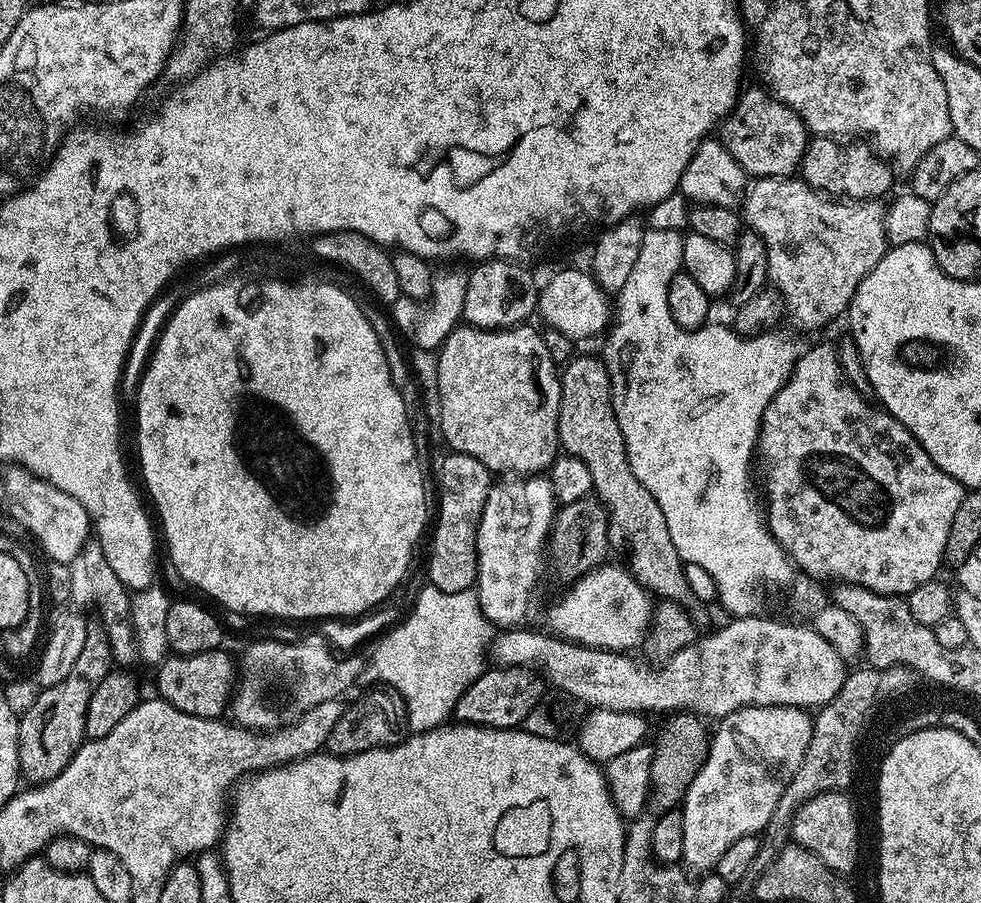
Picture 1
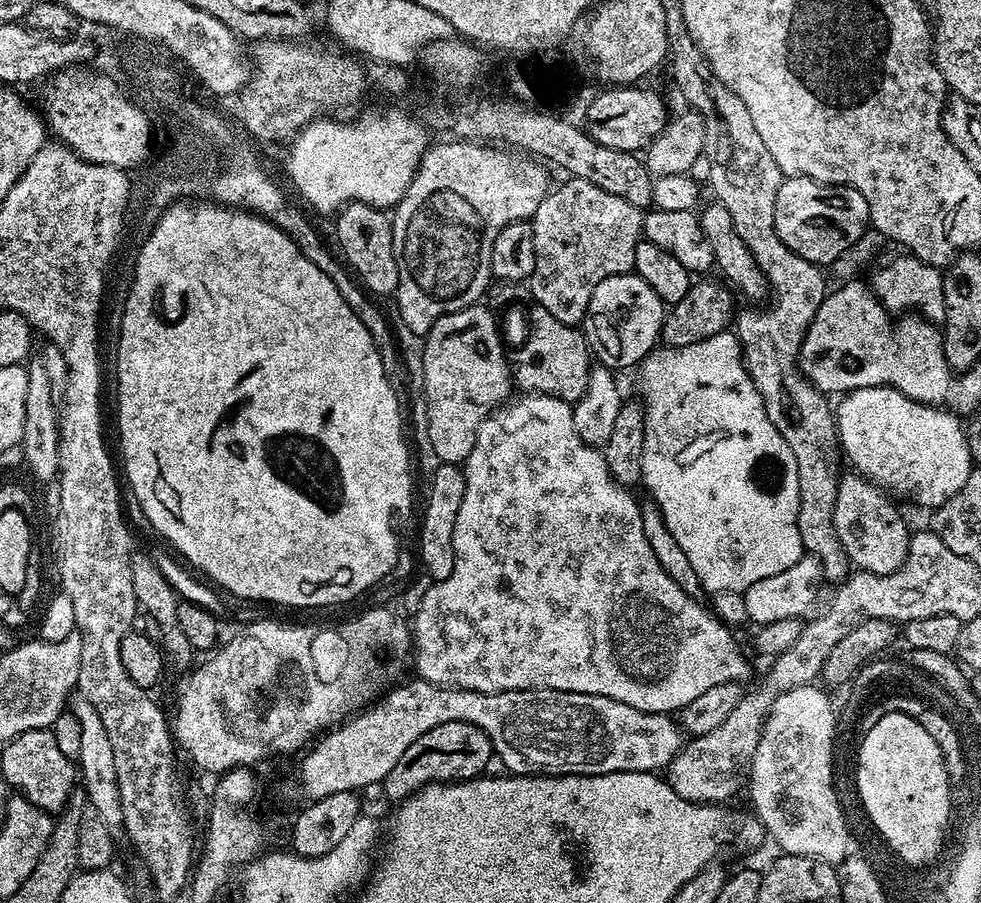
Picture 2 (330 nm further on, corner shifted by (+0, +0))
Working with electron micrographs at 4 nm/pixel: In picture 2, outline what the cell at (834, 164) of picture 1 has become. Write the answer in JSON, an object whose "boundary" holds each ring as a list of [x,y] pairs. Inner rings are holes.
{"boundary":[[[790,176],[780,183],[778,202],[774,202],[774,230],[778,230],[778,238],[782,238],[782,242],[786,242],[790,250],[794,250],[794,254],[806,258],[806,262],[817,266],[831,266],[840,254],[858,241],[869,224],[866,198],[862,198],[858,190],[847,186],[820,184],[809,176]]]}

